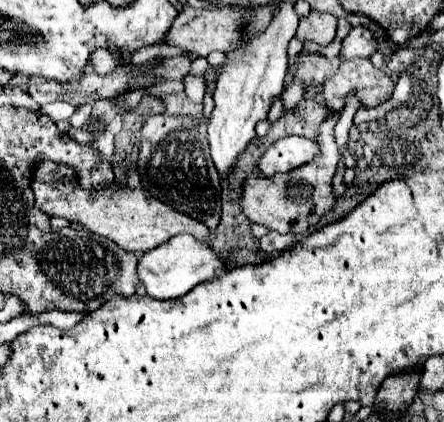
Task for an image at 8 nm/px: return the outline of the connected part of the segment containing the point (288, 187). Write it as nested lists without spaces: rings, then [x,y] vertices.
[[[335,114],[333,118],[329,118],[327,122],[321,124],[321,134],[317,138],[317,144],[321,148],[321,154],[305,164],[299,166],[291,172],[285,174],[275,174],[275,176],[247,176],[245,178],[245,190],[243,190],[243,200],[241,200],[241,210],[243,214],[261,226],[267,226],[269,230],[275,232],[293,232],[293,234],[303,234],[309,228],[317,226],[321,216],[331,212],[335,208],[335,196],[333,196],[333,174],[337,170],[337,162],[339,162],[339,150],[335,144],[335,136],[333,136],[333,126],[337,122],[339,114]]]

